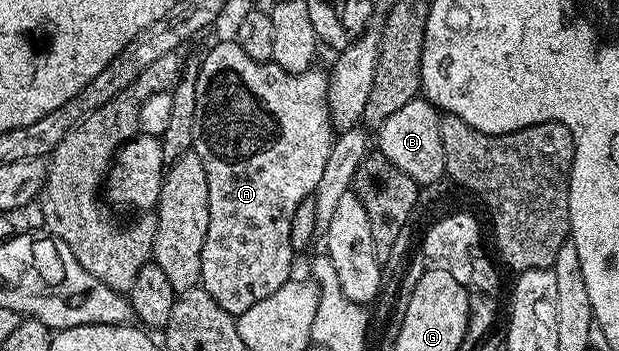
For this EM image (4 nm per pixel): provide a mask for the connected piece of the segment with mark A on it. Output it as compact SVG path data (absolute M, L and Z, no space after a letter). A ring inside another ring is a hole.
M231 38L224 44L213 45L208 50L199 72L197 71L197 114L193 126L193 151L197 158L201 158L201 166L205 166L205 178L209 182L209 234L205 234L205 246L201 246L201 286L211 295L213 302L217 302L217 306L221 306L221 310L225 310L230 316L238 318L263 298L277 293L281 286L285 286L287 281L292 279L291 263L297 260L297 253L289 242L289 225L293 222L297 206L301 206L307 196L314 196L337 137L331 124L331 107L327 104L328 79L328 73L324 69L322 72L319 66L306 68L303 72L286 72L274 62L249 58L249 54L245 54L239 43Z

